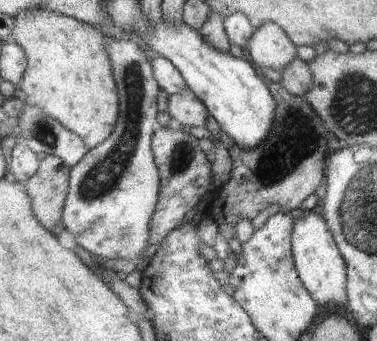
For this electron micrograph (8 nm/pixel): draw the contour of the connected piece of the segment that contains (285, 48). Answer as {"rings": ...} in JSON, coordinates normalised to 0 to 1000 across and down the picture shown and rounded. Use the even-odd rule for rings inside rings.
{"rings":[[[706,67],[671,88],[647,155],[684,199],[732,211],[759,199],[785,167],[782,135],[727,67]]]}

